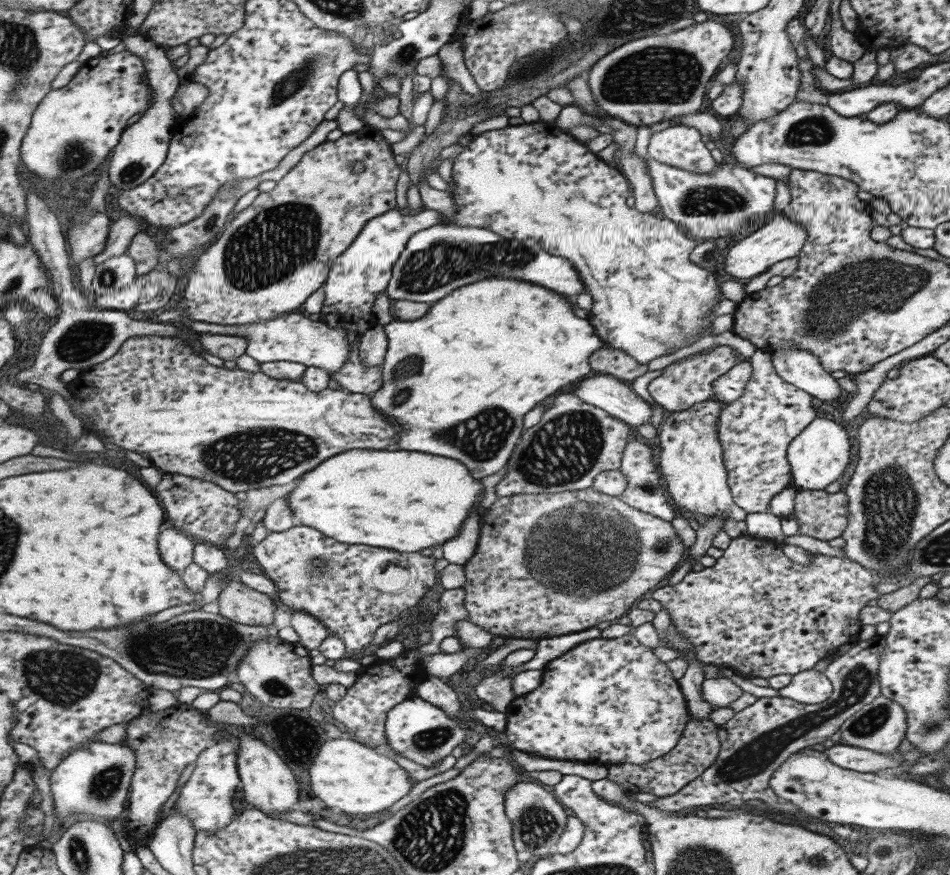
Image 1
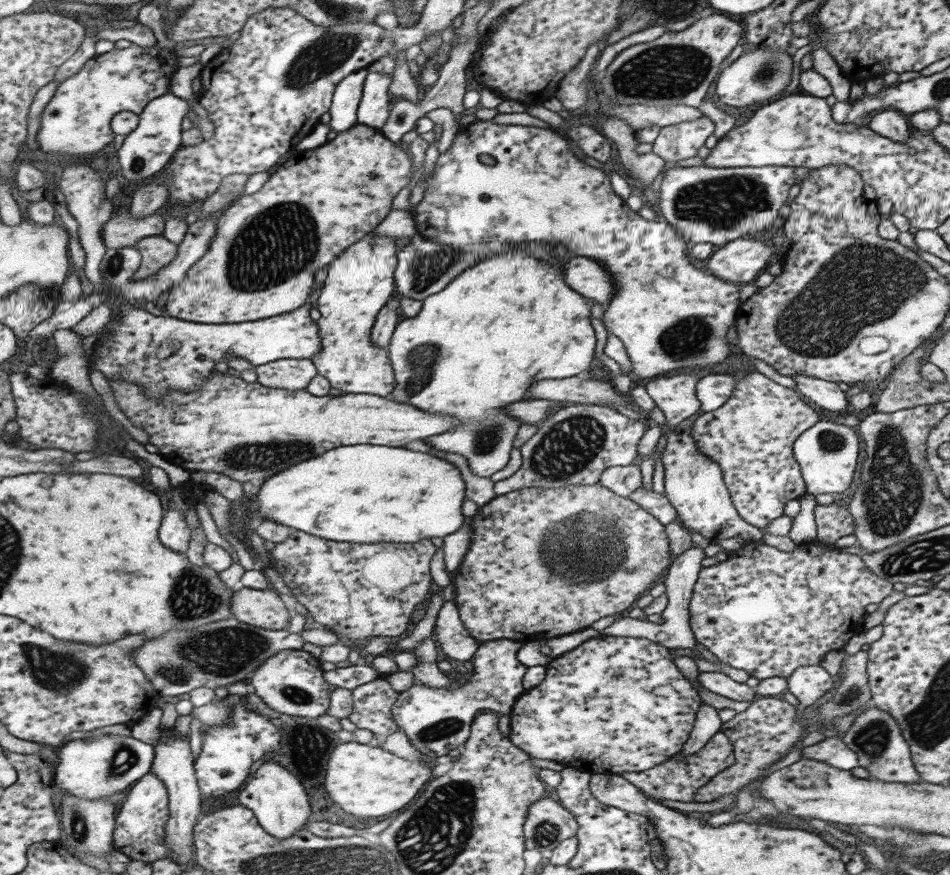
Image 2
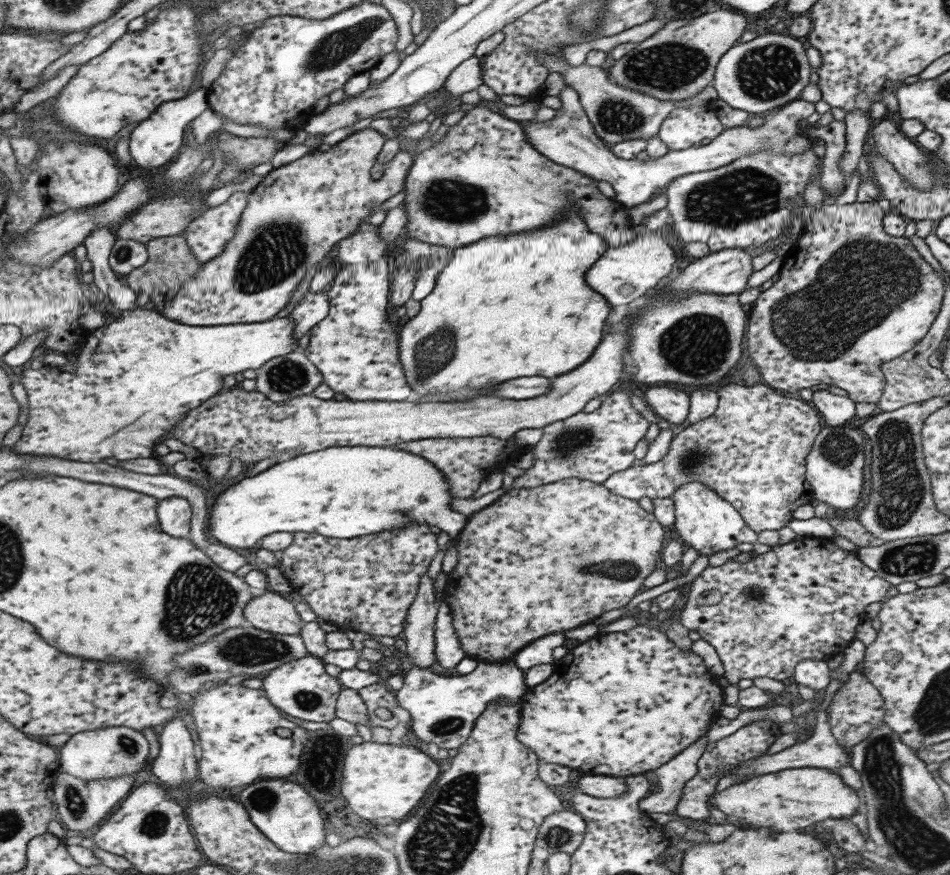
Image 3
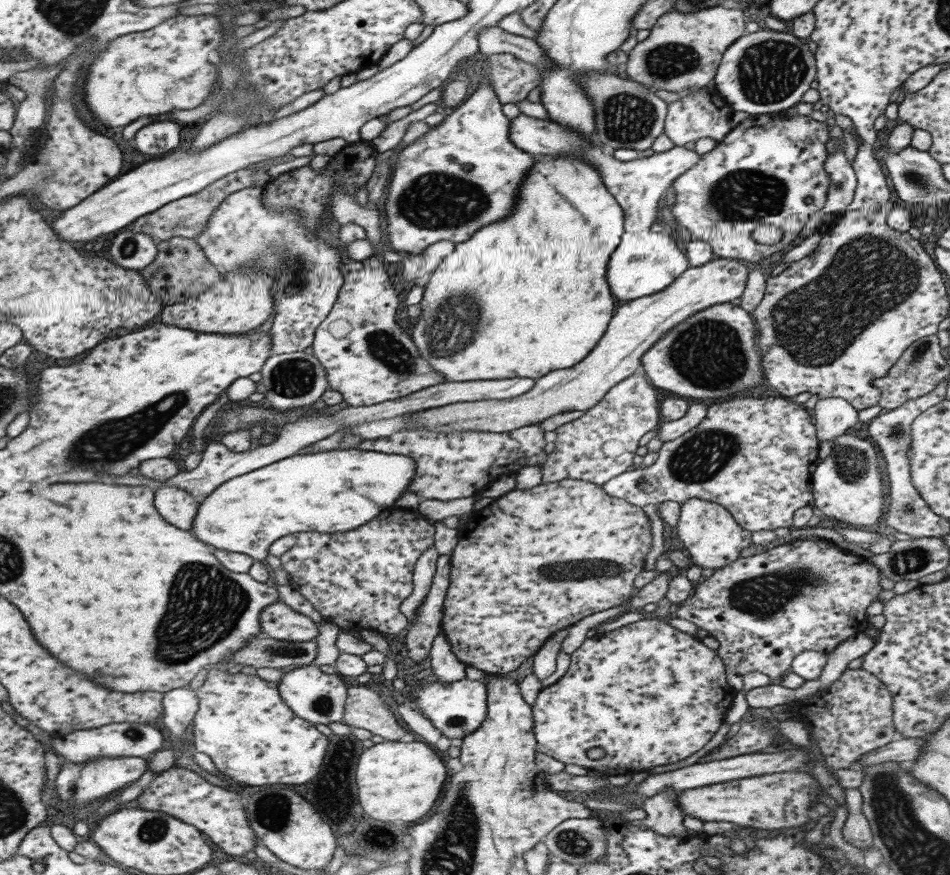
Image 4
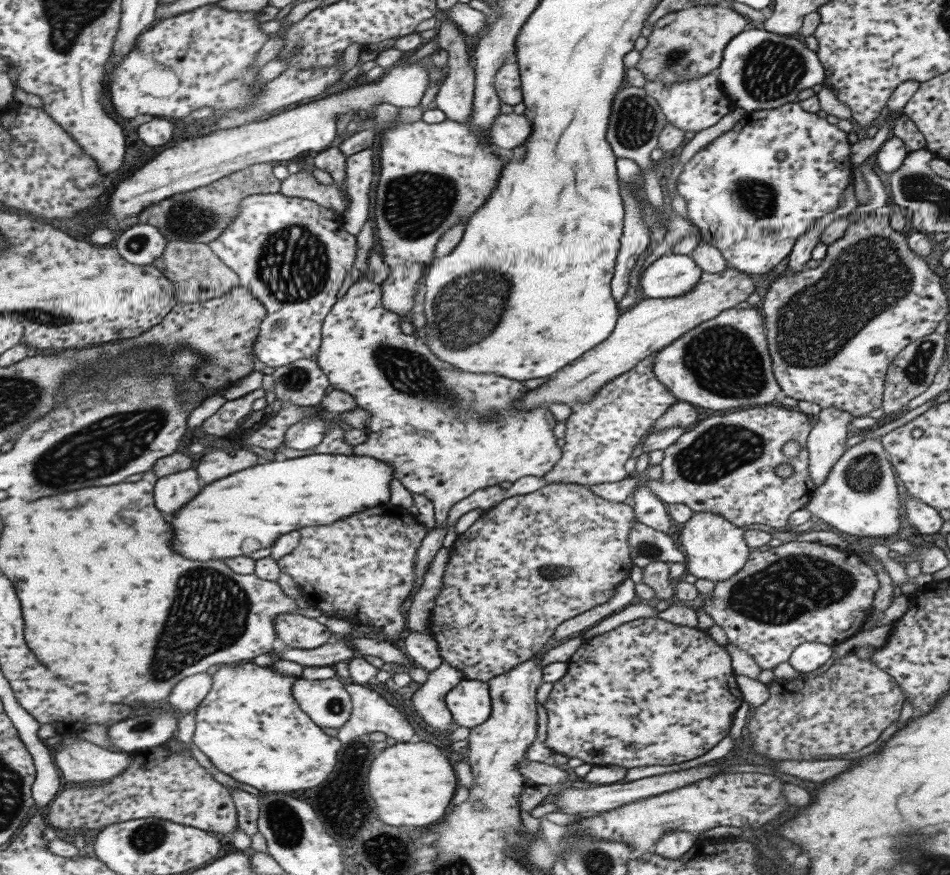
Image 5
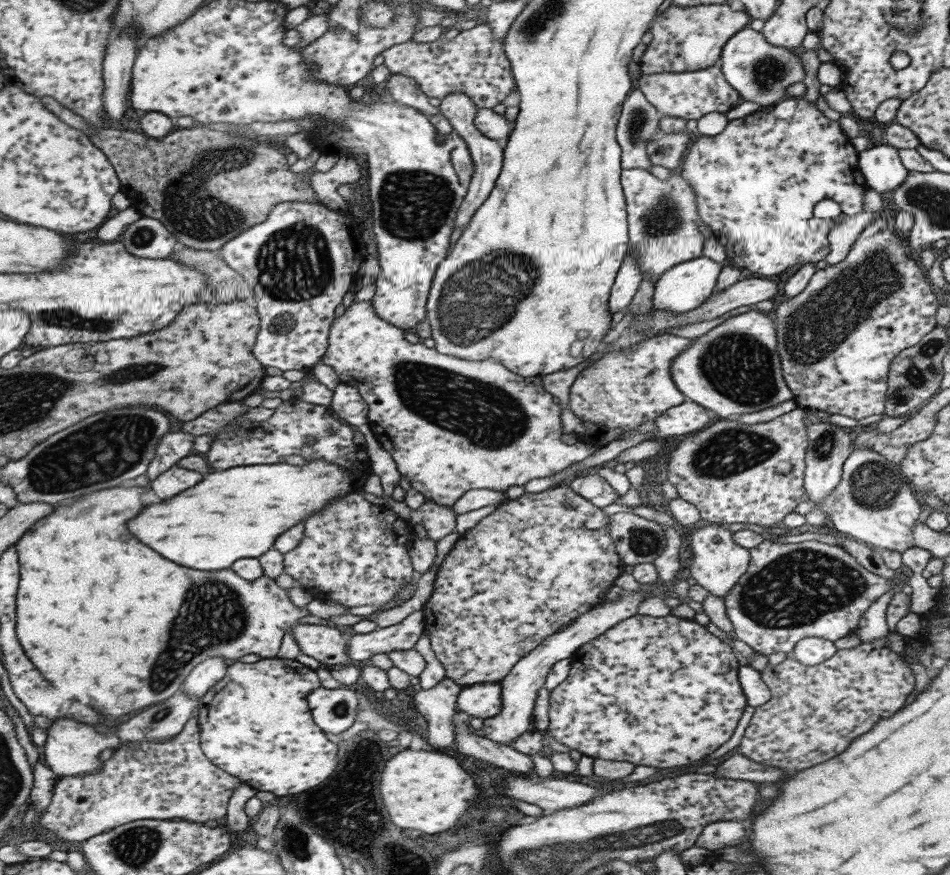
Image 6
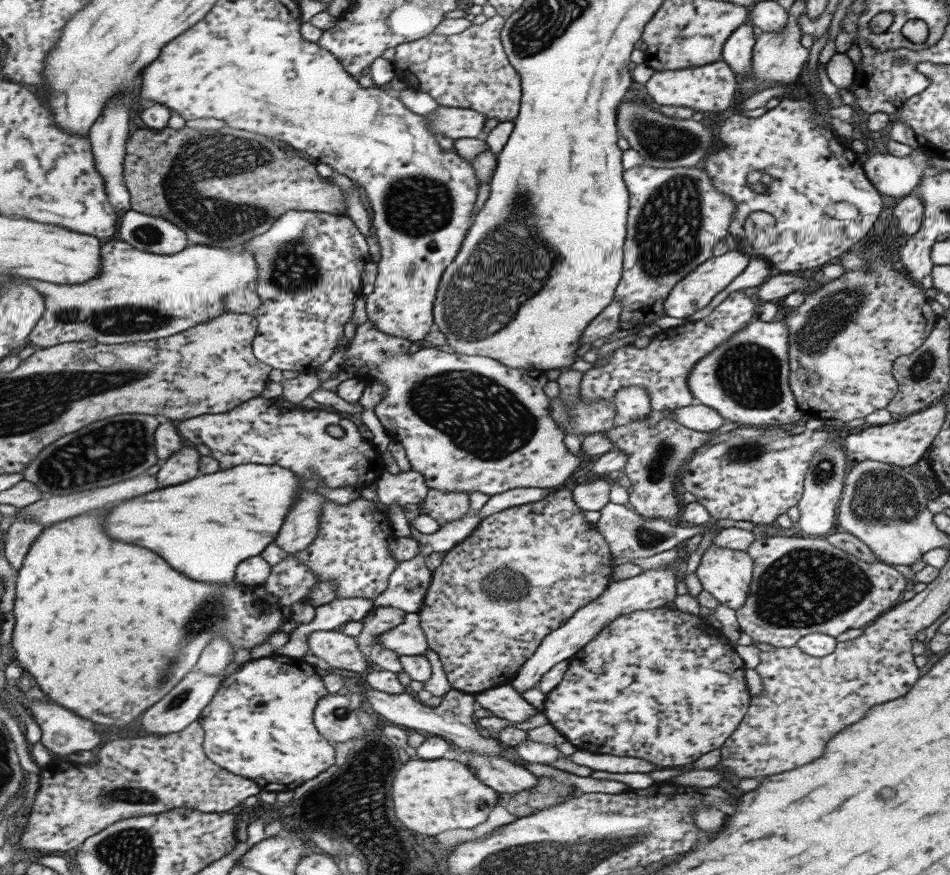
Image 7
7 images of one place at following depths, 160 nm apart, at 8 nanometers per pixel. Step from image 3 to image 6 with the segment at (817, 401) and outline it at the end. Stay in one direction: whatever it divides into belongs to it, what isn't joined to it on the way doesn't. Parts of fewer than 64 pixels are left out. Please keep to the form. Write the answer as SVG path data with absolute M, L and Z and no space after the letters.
M815 423L806 427L806 435L808 445L804 454L804 476L802 479L803 490L807 494L807 501L811 502L815 509L811 509L809 513L803 515L805 518L805 526L817 526L817 524L827 524L827 518L823 515L823 511L819 506L823 504L825 496L829 496L831 490L835 490L835 486L839 484L841 479L841 471L843 461L852 451L852 443L843 431L843 427L837 427L831 423Z

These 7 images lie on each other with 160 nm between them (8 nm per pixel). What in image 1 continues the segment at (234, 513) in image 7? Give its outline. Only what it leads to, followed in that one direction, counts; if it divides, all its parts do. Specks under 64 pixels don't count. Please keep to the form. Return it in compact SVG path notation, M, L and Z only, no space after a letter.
M353 449L334 454L317 468L305 472L301 482L285 496L285 500L299 524L315 528L339 543L367 544L399 553L415 553L457 536L469 512L483 512L479 505L483 494L480 479L471 478L467 468L451 458L407 450Z

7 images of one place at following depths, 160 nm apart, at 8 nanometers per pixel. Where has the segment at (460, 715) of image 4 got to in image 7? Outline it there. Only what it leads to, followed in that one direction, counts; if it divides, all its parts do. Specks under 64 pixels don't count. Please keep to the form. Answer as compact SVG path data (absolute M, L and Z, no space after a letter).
M510 684L476 692L473 694L473 700L476 707L485 708L492 716L512 723L523 722L541 712L533 709Z

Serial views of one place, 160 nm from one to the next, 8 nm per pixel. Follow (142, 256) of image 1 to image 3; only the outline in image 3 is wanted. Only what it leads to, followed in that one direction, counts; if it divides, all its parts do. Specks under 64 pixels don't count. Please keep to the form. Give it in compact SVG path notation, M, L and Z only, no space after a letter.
M183 234L154 238L148 240L144 245L147 260L129 272L126 275L126 281L131 290L145 292L151 297L153 304L157 306L169 302L180 286L186 284L192 276L194 277L201 270L200 266L203 262L195 260L186 245Z

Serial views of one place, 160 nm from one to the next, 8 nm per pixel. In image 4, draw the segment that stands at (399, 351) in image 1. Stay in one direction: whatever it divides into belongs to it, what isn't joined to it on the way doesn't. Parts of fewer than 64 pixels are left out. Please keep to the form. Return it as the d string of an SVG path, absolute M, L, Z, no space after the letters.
M566 154L566 156L535 156L534 165L526 172L526 177L523 182L518 186L518 194L516 194L516 201L514 202L513 210L509 216L498 220L497 222L490 222L485 226L474 231L470 234L470 237L465 239L465 242L460 242L453 247L451 253L442 258L442 261L435 267L429 281L423 287L422 298L418 301L420 306L420 315L417 317L417 323L411 330L410 339L414 342L418 355L435 371L438 372L445 382L467 382L471 380L499 380L502 378L532 378L535 380L552 370L559 370L569 368L570 366L576 365L577 362L583 360L586 354L597 344L597 341L604 335L605 329L607 328L609 319L614 313L614 309L617 306L617 302L610 293L609 287L607 286L607 266L610 254L615 250L615 247L619 244L621 233L624 231L623 221L624 214L622 208L615 202L615 199L609 194L609 191L603 186L600 179L600 174L591 166L588 162L580 160L580 158L574 158L572 154Z

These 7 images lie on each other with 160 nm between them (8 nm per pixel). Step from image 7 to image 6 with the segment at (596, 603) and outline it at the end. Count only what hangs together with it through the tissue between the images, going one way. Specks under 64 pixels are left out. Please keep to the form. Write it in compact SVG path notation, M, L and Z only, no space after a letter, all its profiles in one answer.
M639 588L637 590L624 590L624 593L619 598L602 601L589 609L589 611L571 620L569 624L562 626L559 631L545 637L541 644L538 644L523 658L520 658L512 666L512 669L498 681L501 687L501 708L496 715L483 719L480 728L481 732L483 732L483 737L497 744L511 746L514 738L530 730L532 728L533 715L531 715L531 712L533 712L535 694L545 682L546 674L551 666L557 661L568 659L576 651L577 647L599 637L600 634L603 634L609 627L616 625L617 622L637 615L637 606L640 605L642 600L650 596L649 592L647 593L641 592Z

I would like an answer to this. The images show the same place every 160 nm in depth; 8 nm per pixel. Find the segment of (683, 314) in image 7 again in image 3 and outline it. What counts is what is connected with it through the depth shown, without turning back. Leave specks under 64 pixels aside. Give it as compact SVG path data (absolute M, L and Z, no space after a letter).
M644 225L632 227L636 236L627 244L617 248L607 248L601 258L585 272L585 284L600 294L610 307L618 304L634 304L650 289L656 286L657 281L667 277L671 266L675 262L673 250L663 234L648 230Z

